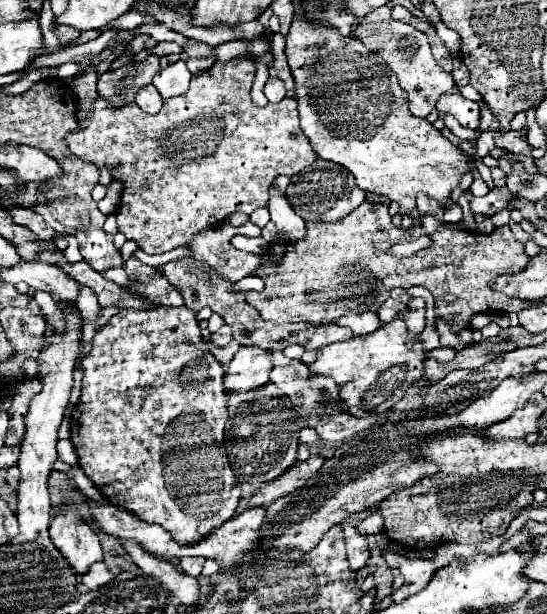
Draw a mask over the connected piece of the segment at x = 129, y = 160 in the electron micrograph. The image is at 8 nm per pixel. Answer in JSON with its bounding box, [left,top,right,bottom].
[66,58,318,254]

